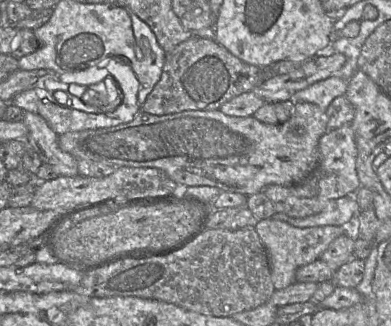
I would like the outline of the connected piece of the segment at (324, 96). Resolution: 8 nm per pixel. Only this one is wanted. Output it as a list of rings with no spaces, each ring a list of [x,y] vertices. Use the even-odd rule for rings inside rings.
[[[330,76],[296,92],[290,101],[293,104],[295,102],[309,102],[317,105],[325,112],[334,98],[345,94],[347,87],[347,81],[337,76]]]

